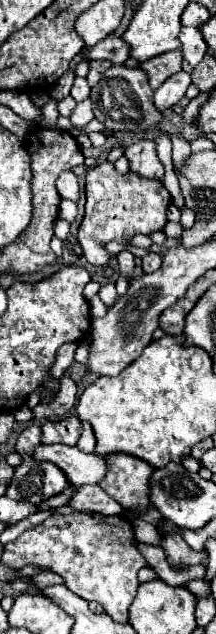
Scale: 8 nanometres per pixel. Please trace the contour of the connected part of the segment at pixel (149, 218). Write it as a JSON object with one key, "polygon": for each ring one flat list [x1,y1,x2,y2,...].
{"polygon":[[103,162,103,164,97,164,95,168,91,168,87,172,85,190,87,190,85,218,83,218,83,222,79,226,77,240,79,240,81,248,83,248,83,254,85,254,87,262,91,262,91,264,107,266,113,260,113,256,107,252,107,242,117,240,117,242,129,244,133,240,133,236,151,234,151,232,163,230,165,224,167,224,167,208,171,206,171,194,167,192,167,188,159,180,151,180,151,178,139,176,135,172,125,176,125,174,119,174,111,162]]}

